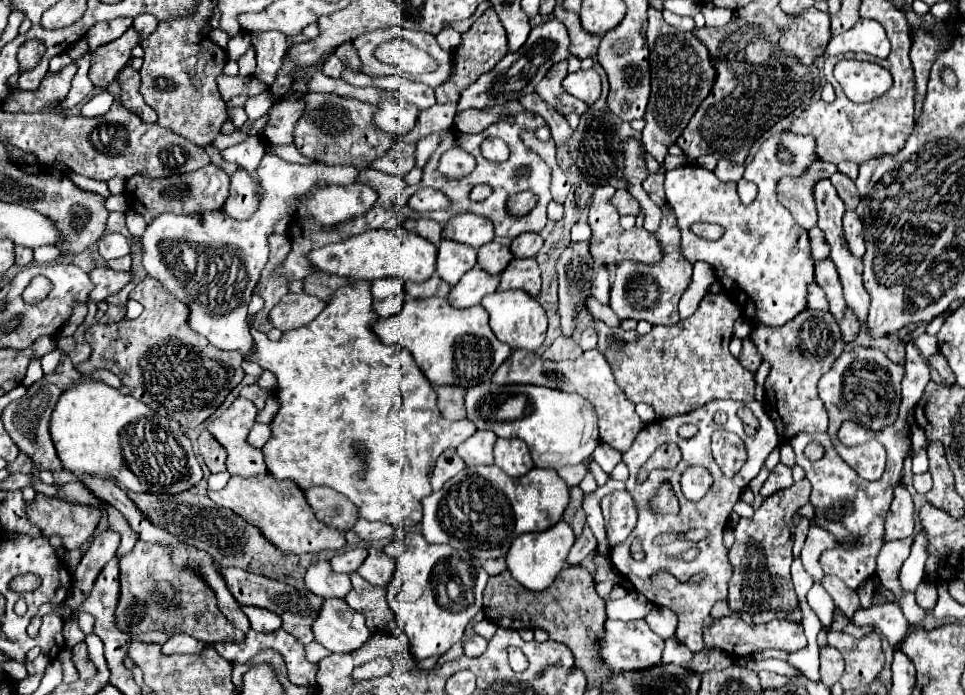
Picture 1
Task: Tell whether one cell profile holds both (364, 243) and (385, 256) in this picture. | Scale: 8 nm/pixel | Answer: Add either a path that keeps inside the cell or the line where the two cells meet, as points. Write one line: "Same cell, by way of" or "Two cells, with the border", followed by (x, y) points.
Same cell, by way of (372, 250)

